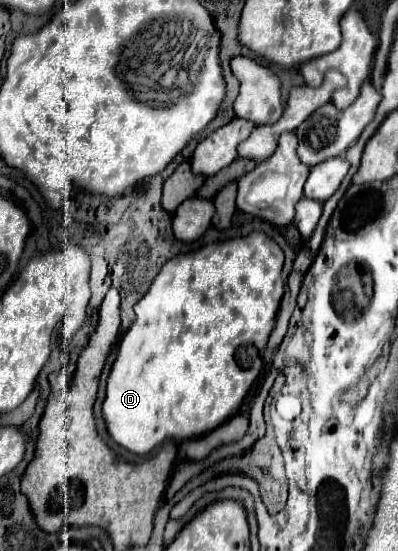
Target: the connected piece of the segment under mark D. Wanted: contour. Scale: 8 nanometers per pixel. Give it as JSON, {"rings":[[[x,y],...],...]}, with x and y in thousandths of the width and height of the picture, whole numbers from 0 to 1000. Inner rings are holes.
{"rings":[[[643,419],[628,423],[623,430],[598,430],[598,434],[573,434],[573,437],[553,437],[553,441],[528,441],[518,448],[508,448],[492,463],[467,459],[467,463],[447,463],[437,470],[427,470],[422,477],[412,477],[412,485],[402,488],[402,495],[392,499],[392,506],[382,510],[372,532],[337,554],[342,564],[342,583],[332,586],[332,593],[312,604],[302,626],[296,626],[296,648],[281,662],[276,684],[271,684],[271,706],[266,706],[266,724],[256,731],[256,757],[266,764],[266,779],[281,789],[281,797],[317,811],[332,822],[377,822],[392,808],[407,808],[417,797],[487,797],[487,793],[508,793],[528,782],[538,782],[543,775],[553,775],[563,764],[573,764],[608,735],[613,721],[623,717],[633,695],[643,691],[643,684],[658,673],[663,652],[663,630],[673,623],[673,612],[683,604],[688,593],[688,579],[704,557],[704,543],[714,532],[714,510],[704,503],[709,495],[709,481],[714,481],[714,459],[709,452],[663,423]]]}

